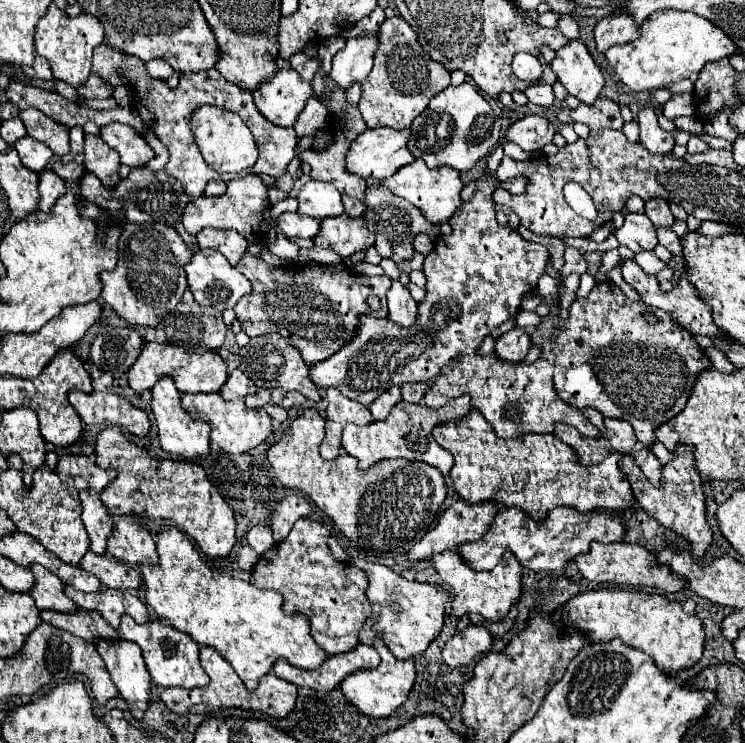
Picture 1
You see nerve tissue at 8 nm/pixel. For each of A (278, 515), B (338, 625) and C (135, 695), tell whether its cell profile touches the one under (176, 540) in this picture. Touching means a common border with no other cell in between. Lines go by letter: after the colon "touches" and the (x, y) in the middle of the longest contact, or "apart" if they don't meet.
A: apart
B: touches (292, 615)
C: apart

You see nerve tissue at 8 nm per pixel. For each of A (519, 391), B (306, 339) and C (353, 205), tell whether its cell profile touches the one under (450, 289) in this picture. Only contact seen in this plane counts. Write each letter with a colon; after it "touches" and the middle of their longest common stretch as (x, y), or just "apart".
A: touches (451, 360)
B: touches (352, 335)
C: apart

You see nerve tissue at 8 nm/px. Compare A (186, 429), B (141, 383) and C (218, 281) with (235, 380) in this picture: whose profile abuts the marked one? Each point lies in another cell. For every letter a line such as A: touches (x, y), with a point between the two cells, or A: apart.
A: apart
B: touches (224, 383)
C: apart

